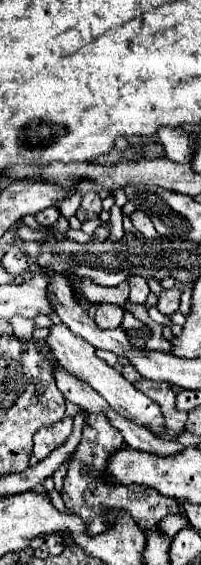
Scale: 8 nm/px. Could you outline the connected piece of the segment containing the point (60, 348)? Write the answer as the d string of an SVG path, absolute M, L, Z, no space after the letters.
M52 324L46 342L52 348L52 354L56 356L56 360L70 374L88 382L116 412L120 412L120 416L124 416L126 420L132 420L134 424L140 424L140 426L148 428L156 436L164 434L164 416L160 412L160 406L154 400L150 400L144 392L140 392L134 384L130 384L116 368L112 368L104 360L96 358L96 354L94 354L96 348L92 348L92 344L88 344L86 340L80 340L78 336L72 336L72 332L66 324Z

